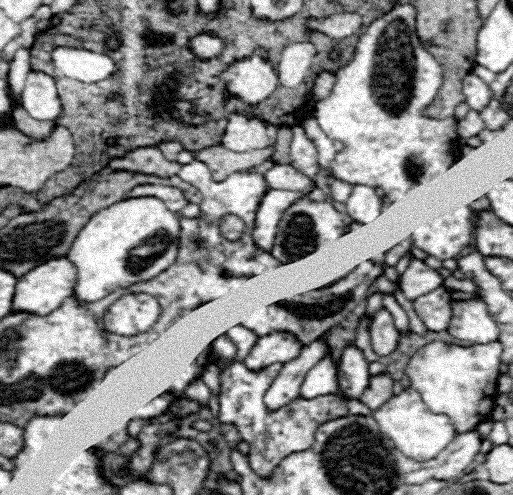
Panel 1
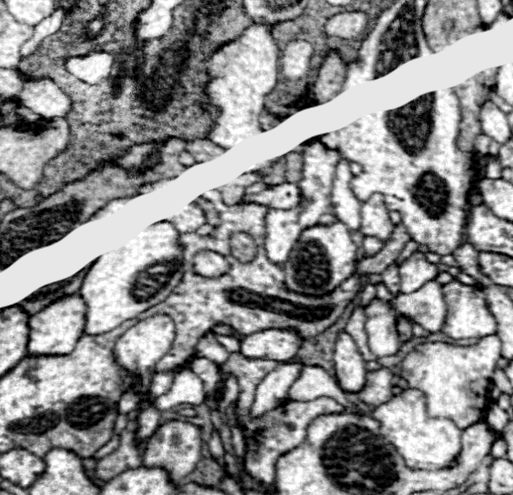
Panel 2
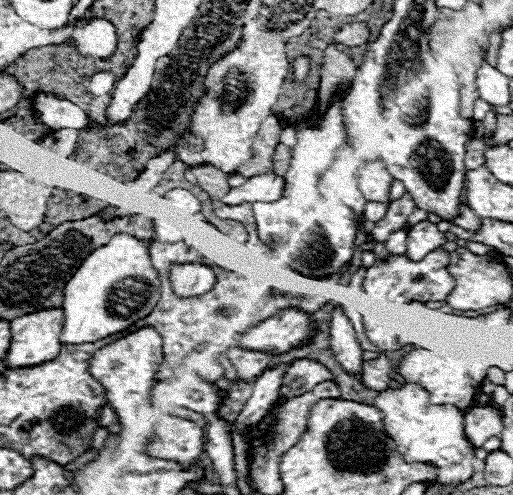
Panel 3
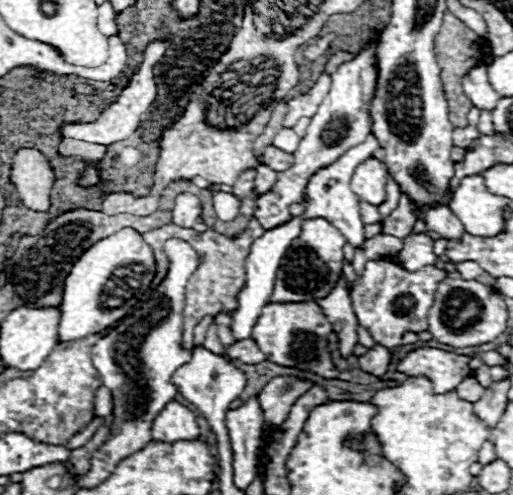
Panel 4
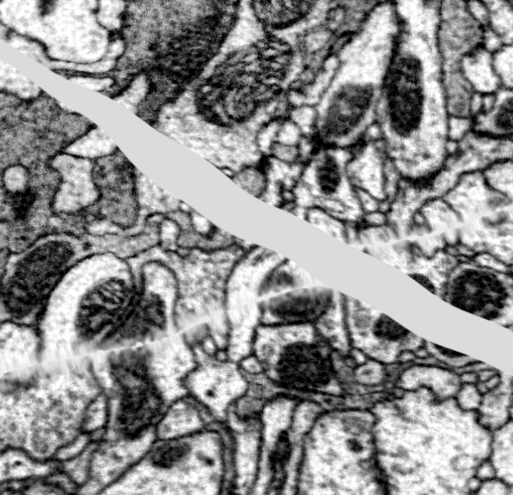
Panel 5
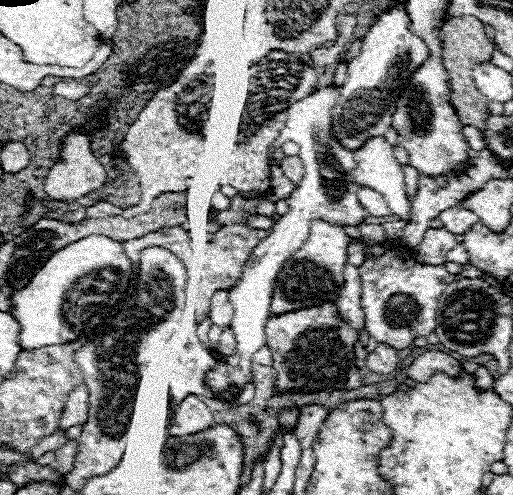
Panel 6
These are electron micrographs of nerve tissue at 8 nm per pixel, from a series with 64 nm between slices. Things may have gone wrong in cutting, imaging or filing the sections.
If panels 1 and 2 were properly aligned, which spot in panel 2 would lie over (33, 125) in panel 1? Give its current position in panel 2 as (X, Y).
(32, 117)

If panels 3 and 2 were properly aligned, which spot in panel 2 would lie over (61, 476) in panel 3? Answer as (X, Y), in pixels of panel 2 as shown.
(75, 472)

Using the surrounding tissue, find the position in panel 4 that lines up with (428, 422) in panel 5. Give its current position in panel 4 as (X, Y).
(429, 411)

